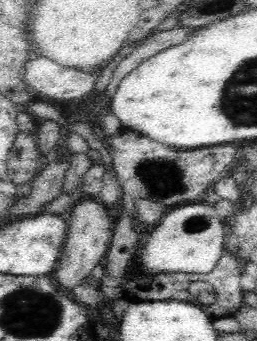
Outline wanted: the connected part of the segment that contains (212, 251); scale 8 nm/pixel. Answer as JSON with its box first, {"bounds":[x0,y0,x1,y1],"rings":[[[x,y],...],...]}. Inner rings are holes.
{"bounds":[140,203,226,275],"rings":[[[189,203],[173,207],[168,210],[163,221],[143,238],[145,243],[140,251],[141,270],[147,271],[147,275],[211,273],[225,248],[223,240],[226,230],[213,206]]]}

